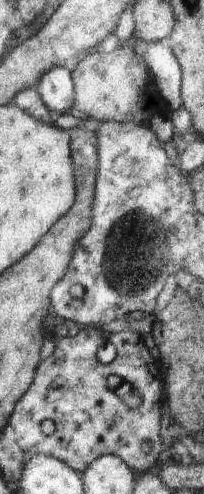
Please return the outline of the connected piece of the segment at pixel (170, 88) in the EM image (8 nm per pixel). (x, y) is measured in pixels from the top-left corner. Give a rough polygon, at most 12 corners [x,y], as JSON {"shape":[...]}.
{"shape":[[167,42],[127,45],[140,54],[169,112],[182,107],[180,65]]}

